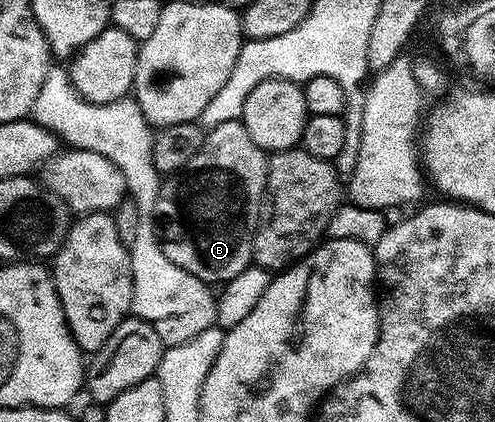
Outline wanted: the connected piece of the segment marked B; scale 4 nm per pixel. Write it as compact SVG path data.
M243 121L227 122L207 131L204 146L177 174L163 183L162 197L156 203L160 246L178 268L190 272L209 284L229 282L252 262L252 241L264 201L264 185L268 179L269 155L246 132Z

